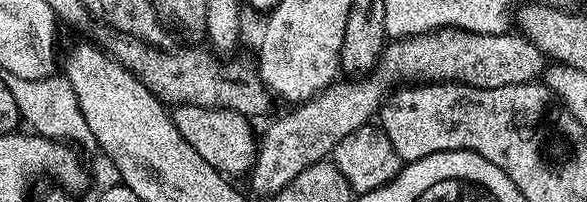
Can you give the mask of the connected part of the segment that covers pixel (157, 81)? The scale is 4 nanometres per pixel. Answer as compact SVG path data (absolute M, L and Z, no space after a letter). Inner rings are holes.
M103 25L94 28L91 40L95 45L137 76L163 104L232 110L249 119L262 117L270 109L272 95L259 79L257 66L251 60L249 62L237 57L221 59L206 47L168 53L166 49L138 40L135 36L124 35L115 29Z

